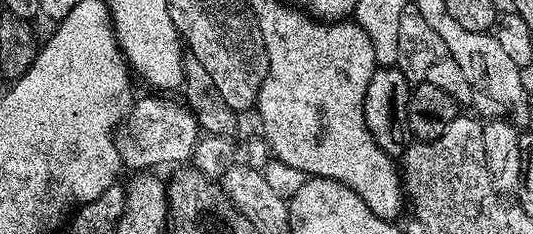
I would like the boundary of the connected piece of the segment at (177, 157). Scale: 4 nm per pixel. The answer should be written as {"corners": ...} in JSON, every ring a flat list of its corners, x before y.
{"corners":[[157,97,138,98,132,104,130,123,130,131,125,135,120,134,115,144,124,168,131,171,147,171,155,169,157,165,188,162,194,156,195,146,201,138,200,125,190,108]]}

